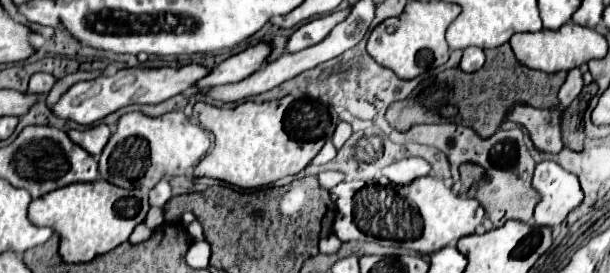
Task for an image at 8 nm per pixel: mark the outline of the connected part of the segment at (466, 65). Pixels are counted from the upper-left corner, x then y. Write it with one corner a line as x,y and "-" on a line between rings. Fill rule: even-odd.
468,47
464,49
462,61
460,61
460,69
466,73
478,71
484,65
484,51
480,47

